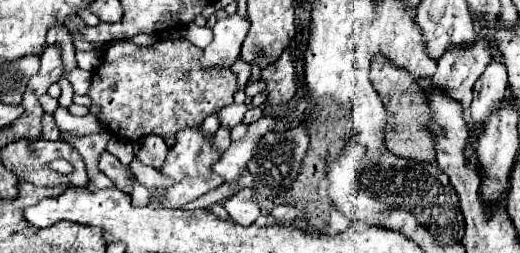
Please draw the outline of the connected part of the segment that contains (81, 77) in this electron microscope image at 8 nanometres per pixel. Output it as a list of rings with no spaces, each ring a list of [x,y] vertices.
[[[77,67],[77,69],[73,69],[73,71],[67,75],[67,79],[69,79],[69,83],[73,85],[73,91],[75,91],[75,93],[87,93],[89,83],[91,83],[91,73]]]

